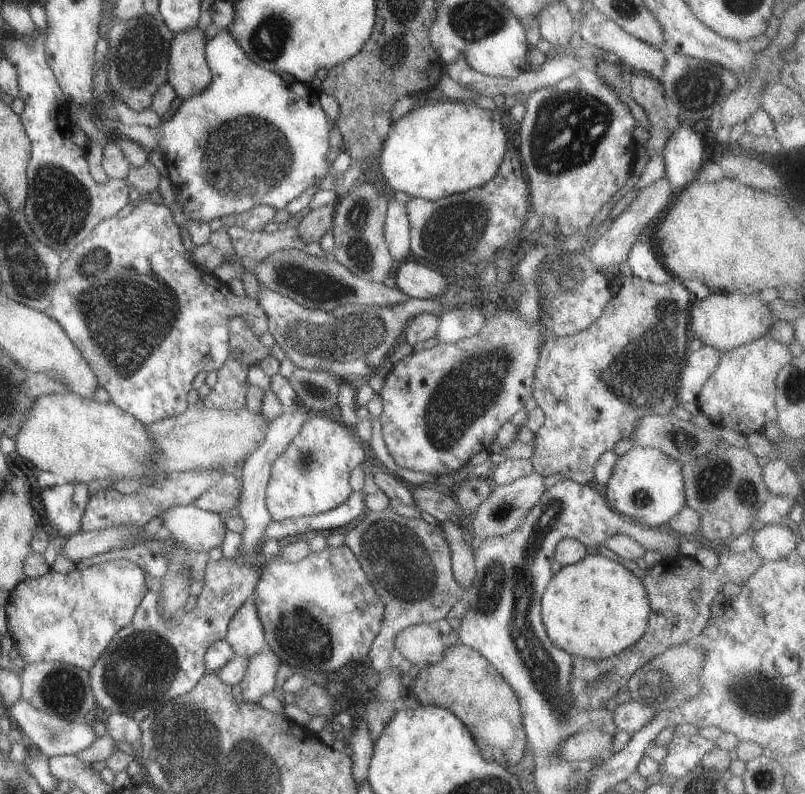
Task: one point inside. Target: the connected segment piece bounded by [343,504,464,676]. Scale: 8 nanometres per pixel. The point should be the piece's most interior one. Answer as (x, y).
(407, 562)

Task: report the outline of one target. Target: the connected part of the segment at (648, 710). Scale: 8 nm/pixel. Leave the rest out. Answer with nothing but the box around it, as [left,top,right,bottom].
[612,701,658,736]

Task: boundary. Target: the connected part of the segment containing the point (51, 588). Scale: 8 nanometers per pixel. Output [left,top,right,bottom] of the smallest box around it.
[4,559,148,670]

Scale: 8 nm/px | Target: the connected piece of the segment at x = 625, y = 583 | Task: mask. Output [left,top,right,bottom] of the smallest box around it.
[540,539,650,660]

